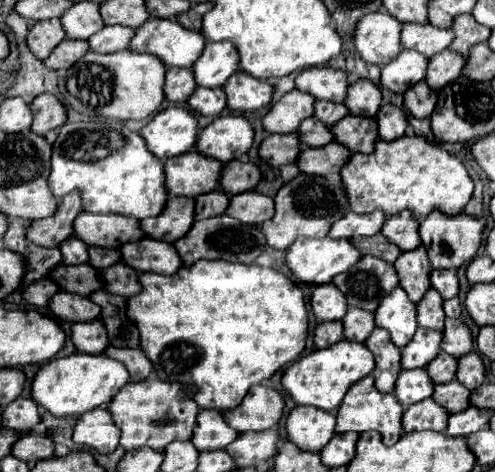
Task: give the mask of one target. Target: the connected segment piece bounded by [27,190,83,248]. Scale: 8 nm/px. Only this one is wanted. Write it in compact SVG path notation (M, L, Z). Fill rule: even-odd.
M75 190L59 202L59 208L53 216L31 222L27 230L27 238L45 248L59 246L63 240L67 240L73 234L73 220L81 212L83 212L81 192Z

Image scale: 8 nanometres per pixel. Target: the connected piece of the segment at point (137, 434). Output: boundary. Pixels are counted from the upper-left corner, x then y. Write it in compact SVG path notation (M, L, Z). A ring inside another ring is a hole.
M159 378L129 382L109 404L109 412L113 412L115 424L121 430L121 446L125 450L151 446L163 452L165 446L175 440L191 440L199 412L193 392L195 388L185 388L179 382L163 382Z

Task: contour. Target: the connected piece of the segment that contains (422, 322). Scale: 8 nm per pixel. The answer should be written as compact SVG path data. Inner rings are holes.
M431 288L425 298L417 304L419 312L419 326L429 330L443 330L445 328L445 312L443 312L443 298L435 288Z

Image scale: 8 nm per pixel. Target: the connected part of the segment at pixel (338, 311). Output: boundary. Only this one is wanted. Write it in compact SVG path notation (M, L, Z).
M323 284L313 290L311 308L319 320L341 320L347 314L347 300L335 284Z

